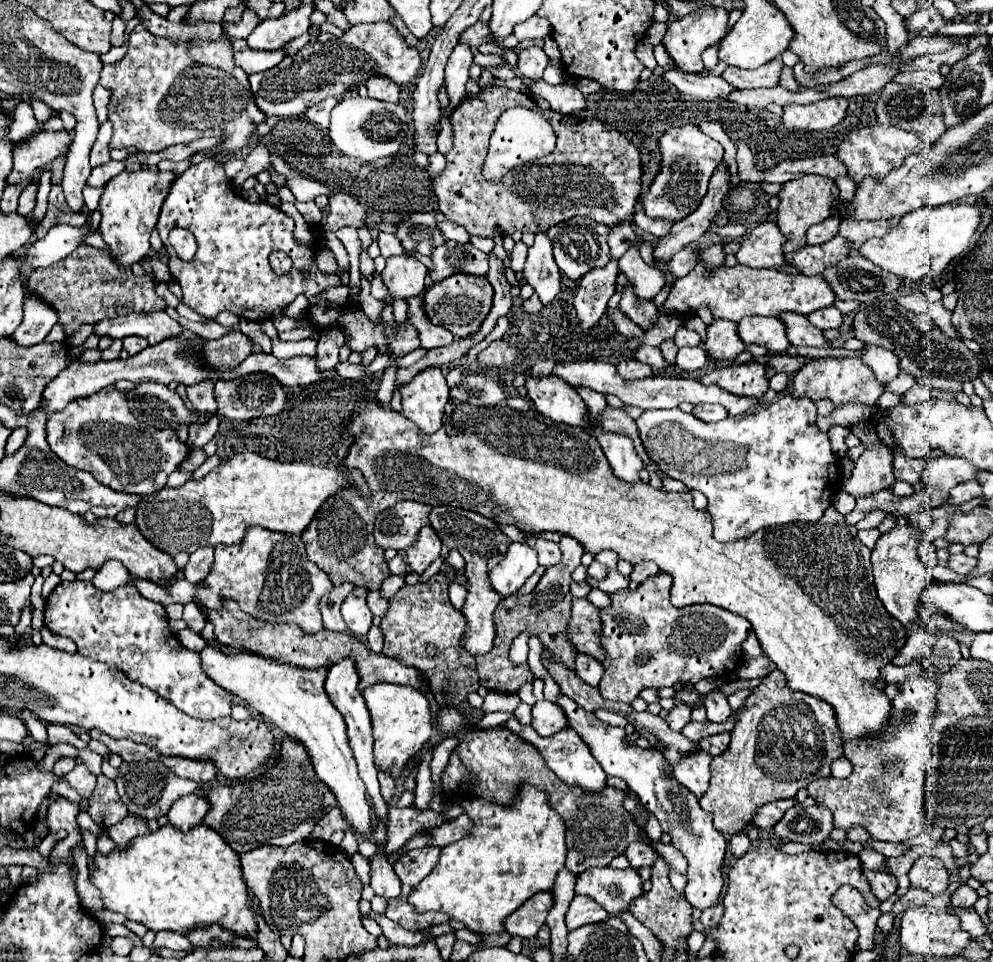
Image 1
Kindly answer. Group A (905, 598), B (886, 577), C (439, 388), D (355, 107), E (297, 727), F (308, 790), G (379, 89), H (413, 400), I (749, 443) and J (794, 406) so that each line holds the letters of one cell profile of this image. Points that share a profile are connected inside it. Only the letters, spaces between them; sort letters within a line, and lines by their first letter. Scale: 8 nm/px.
A B
C H
D
E
F
G
I J

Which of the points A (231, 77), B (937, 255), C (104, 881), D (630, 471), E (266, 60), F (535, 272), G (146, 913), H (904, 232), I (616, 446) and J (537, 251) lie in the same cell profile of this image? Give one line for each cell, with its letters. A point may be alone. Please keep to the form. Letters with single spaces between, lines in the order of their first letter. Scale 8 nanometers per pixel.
A
B H
C G
D I
E
F J

